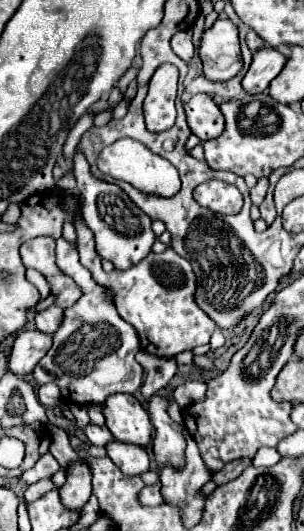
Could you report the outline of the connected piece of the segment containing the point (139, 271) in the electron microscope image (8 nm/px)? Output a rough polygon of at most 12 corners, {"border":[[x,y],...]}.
{"border":[[78,210],[80,263],[114,291],[142,351],[174,357],[216,323],[194,301],[196,277],[172,247],[106,273]]}

